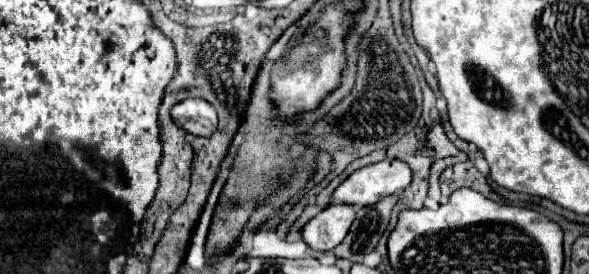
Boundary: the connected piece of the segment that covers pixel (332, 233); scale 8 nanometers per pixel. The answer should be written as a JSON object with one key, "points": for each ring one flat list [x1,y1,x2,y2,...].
{"points":[[332,204,304,226,302,236,314,250,332,250,348,234,354,216,356,212,350,204]]}

